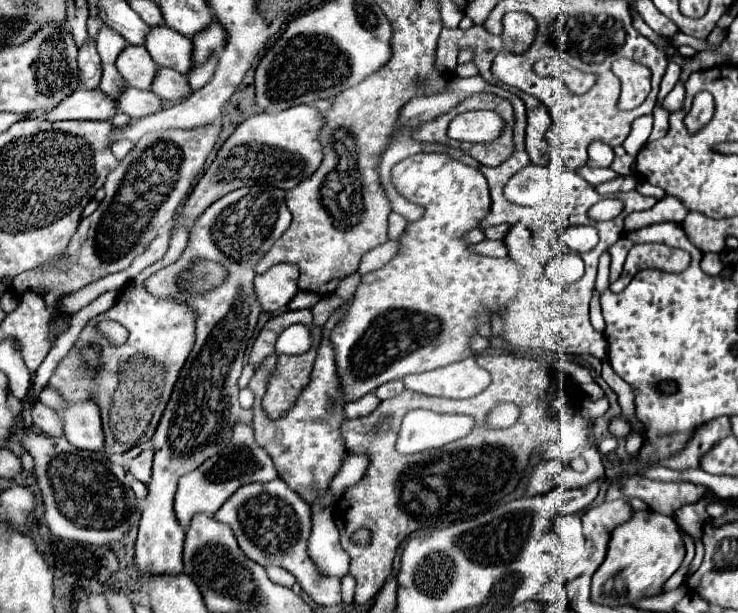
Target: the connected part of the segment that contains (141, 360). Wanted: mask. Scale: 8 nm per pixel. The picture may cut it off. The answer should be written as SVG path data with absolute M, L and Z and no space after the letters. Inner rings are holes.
M183 225L175 227L175 233L171 237L167 253L157 263L153 263L151 267L141 271L127 287L123 287L117 297L117 303L109 311L97 315L95 319L91 319L87 323L77 345L59 363L53 377L49 379L49 385L55 387L57 393L67 397L69 401L79 401L79 399L87 399L87 397L95 399L95 403L101 409L107 455L125 453L125 451L133 449L135 445L147 443L153 437L157 423L163 415L163 409L169 401L169 395L173 391L173 385L179 377L179 371L195 343L195 315L193 315L193 311L189 307L177 305L173 301L155 299L153 295L149 295L145 291L145 285L143 285L143 281L149 275L153 275L155 271L159 271L179 259L179 255L187 247L187 237L189 237L187 227L183 227ZM107 319L121 323L129 331L129 339L123 345L109 343L109 339L97 331L97 325ZM83 345L99 345L101 347L103 371L99 371L99 375L95 375L95 377L83 375L75 367L75 365L79 365L75 351Z

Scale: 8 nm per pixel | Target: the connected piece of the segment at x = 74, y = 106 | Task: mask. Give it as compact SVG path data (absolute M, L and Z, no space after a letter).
M79 89L63 103L59 103L45 119L47 121L59 121L59 119L89 119L89 121L107 121L115 115L117 107L115 101L103 91L87 91Z

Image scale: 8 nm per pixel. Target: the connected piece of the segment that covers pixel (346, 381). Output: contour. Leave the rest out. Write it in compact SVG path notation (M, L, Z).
M417 153L393 167L391 181L407 201L421 205L425 215L421 221L407 225L405 233L399 237L401 251L395 259L361 277L361 285L355 291L349 313L331 335L337 377L345 403L361 399L387 381L403 379L409 373L445 367L469 357L469 337L477 333L477 311L485 307L489 313L501 313L519 291L519 273L515 265L497 265L501 263L499 259L469 253L467 243L463 241L463 233L475 229L491 207L489 187L479 169L453 159L447 153Z

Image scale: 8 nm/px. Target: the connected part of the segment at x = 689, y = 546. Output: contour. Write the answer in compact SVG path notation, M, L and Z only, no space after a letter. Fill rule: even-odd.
M679 527L679 532L683 537L683 542L685 543L685 548L686 548L686 555L681 567L687 567L691 564L695 556L695 544L693 539L691 539L691 537L689 537L689 535L687 535L687 533L685 533L680 527Z

